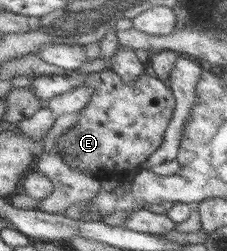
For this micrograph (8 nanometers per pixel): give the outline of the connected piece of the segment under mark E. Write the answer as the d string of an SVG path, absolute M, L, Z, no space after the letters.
M109 68L96 73L76 74L71 71L62 75L38 76L30 82L30 89L34 91L32 95L43 103L80 86L88 86L94 91L87 106L82 108L84 117L56 140L57 146L69 157L63 158L63 162L99 181L114 179L116 174L126 176L133 169L141 171L141 165L162 143L164 130L173 115L175 98L170 89L148 70L140 73L136 82L124 83Z

